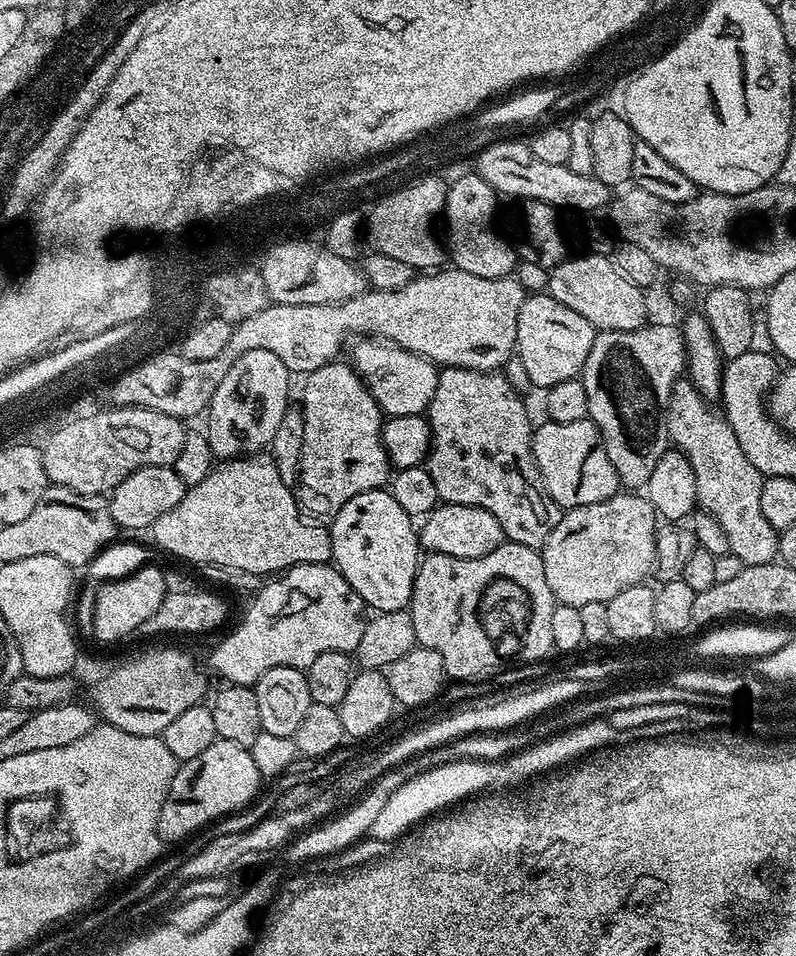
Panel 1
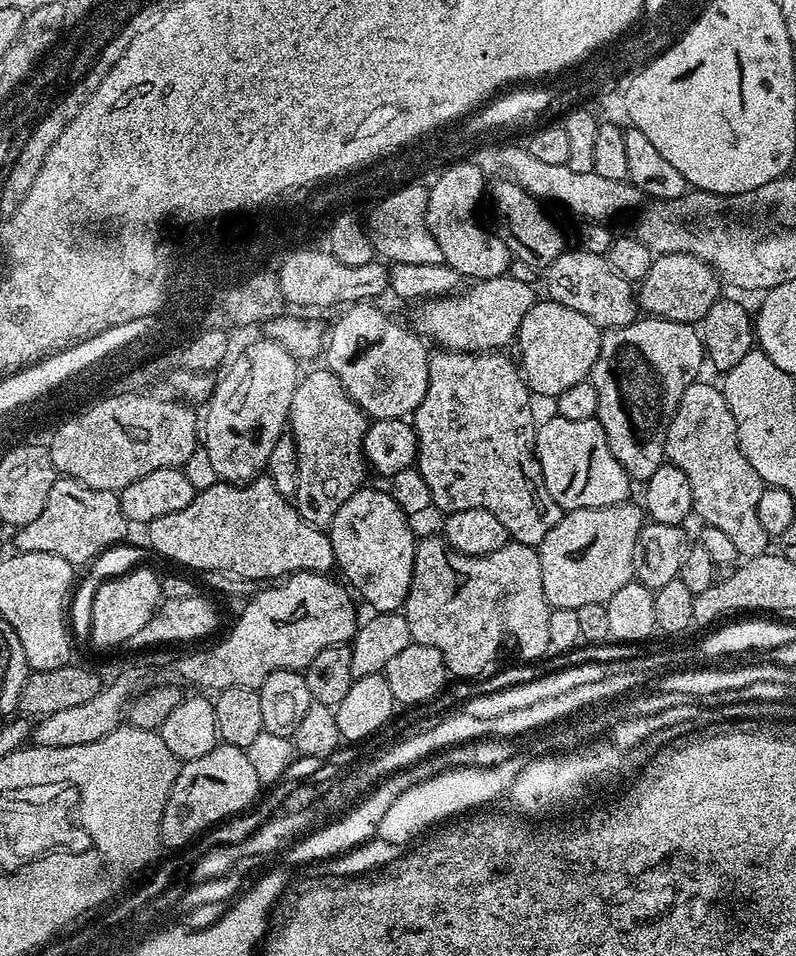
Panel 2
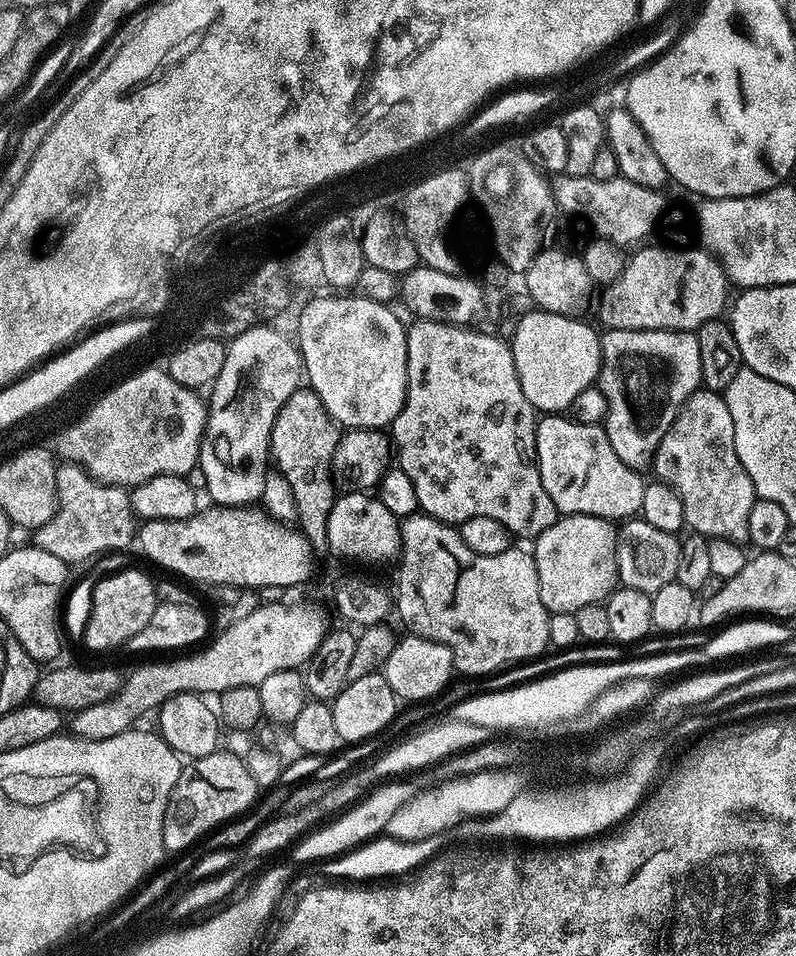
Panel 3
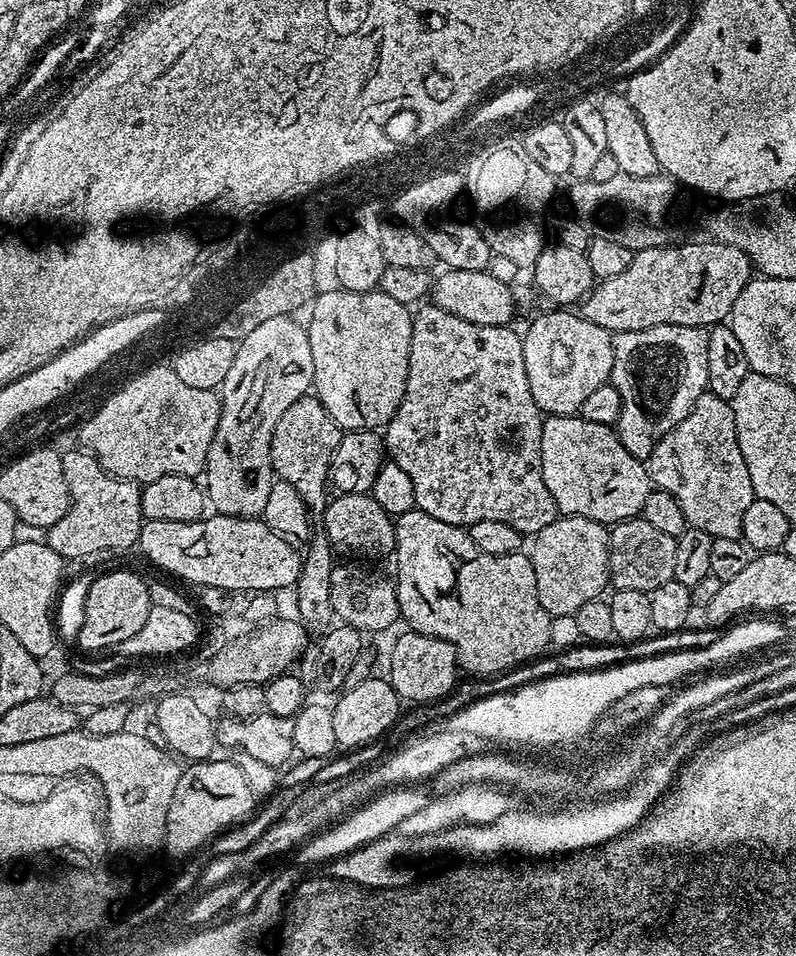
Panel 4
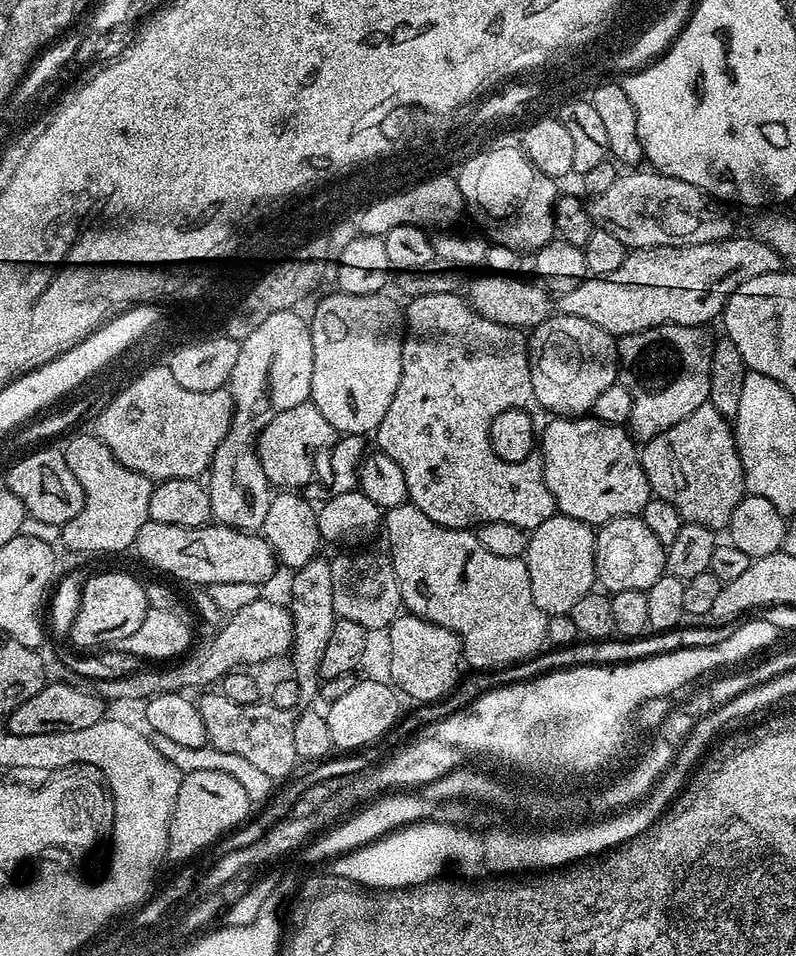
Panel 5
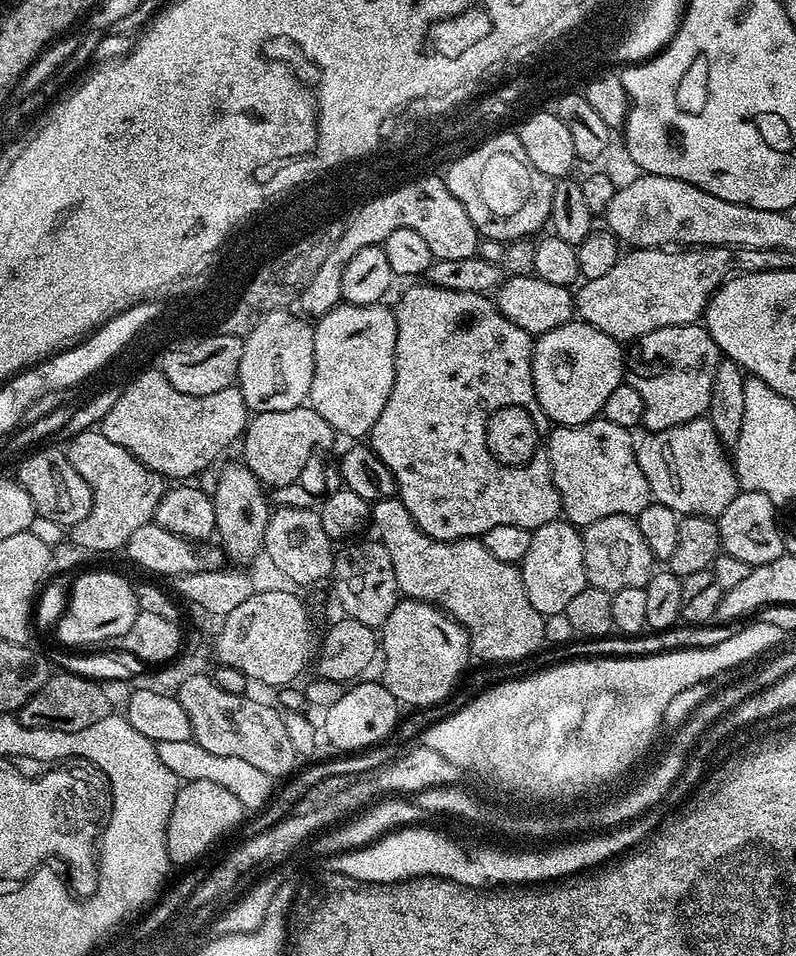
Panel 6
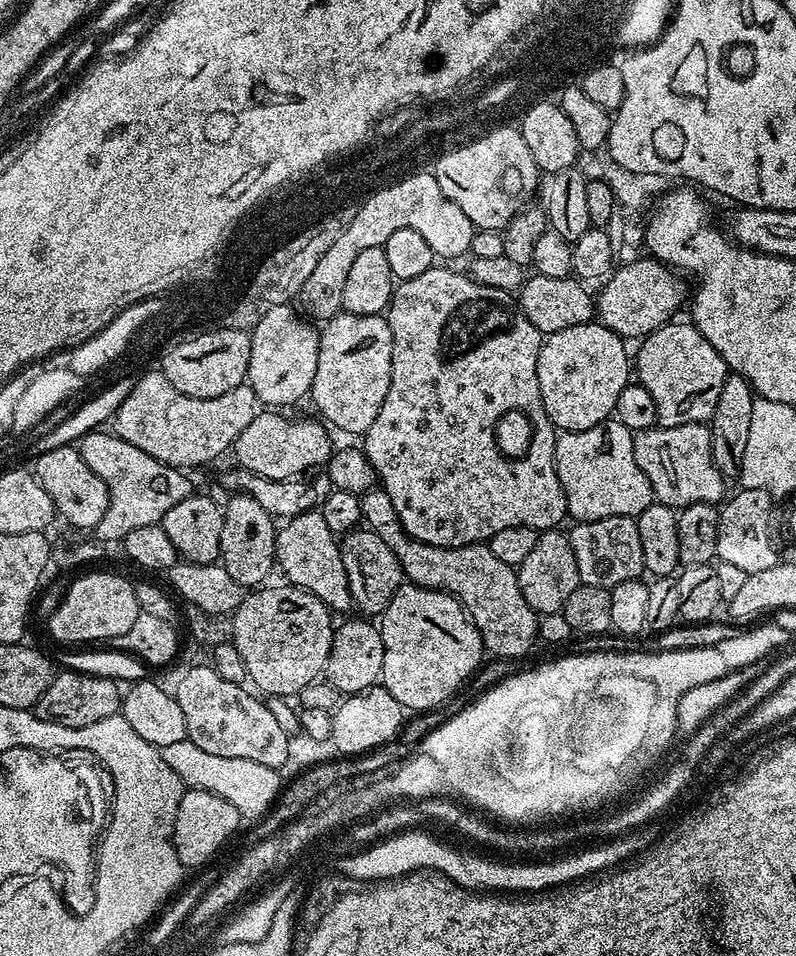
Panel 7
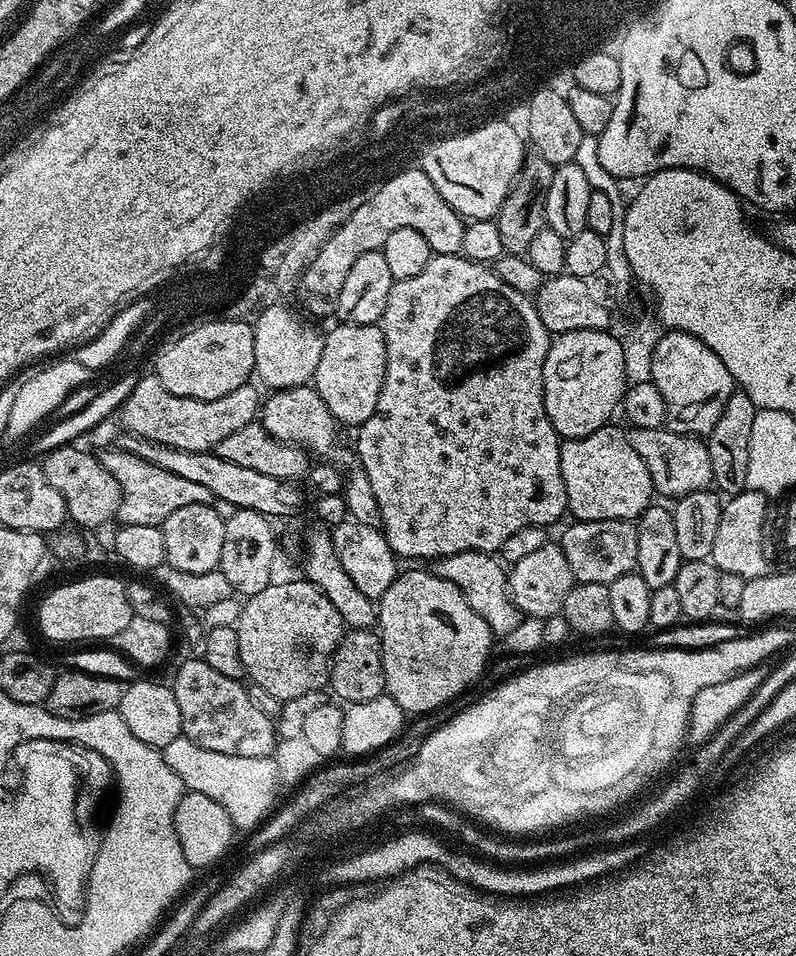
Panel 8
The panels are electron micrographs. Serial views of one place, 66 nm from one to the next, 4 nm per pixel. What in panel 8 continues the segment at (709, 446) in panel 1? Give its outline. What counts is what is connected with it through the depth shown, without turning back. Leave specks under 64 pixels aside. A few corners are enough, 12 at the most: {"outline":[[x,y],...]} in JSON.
{"outline":[[667,427],[628,441],[659,495],[712,484],[708,445]]}

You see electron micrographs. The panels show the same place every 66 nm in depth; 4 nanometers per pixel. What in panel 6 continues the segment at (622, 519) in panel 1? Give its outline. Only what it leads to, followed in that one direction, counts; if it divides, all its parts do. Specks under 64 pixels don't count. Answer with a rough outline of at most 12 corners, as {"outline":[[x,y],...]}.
{"outline":[[532,529],[518,567],[530,606],[564,612],[589,587],[581,529]]}

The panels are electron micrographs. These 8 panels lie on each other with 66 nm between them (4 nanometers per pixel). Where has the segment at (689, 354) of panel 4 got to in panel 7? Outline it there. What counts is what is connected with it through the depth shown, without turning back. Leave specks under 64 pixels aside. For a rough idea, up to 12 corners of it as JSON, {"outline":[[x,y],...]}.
{"outline":[[691,322],[639,341],[662,428],[711,421],[728,363]]}

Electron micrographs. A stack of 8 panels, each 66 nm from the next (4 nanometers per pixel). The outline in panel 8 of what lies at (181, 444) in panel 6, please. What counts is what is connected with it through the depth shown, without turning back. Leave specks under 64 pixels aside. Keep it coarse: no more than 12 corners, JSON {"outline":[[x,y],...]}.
{"outline":[[149,378],[119,409],[125,433],[210,452],[257,419],[249,382],[222,398],[170,394]]}

